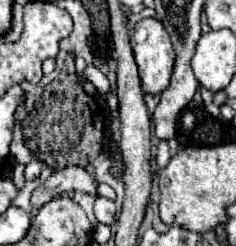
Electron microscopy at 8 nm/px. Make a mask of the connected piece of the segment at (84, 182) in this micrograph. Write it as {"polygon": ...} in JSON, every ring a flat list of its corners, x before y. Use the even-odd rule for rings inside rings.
{"polygon":[[66,166,62,170,52,172,52,176,32,192,30,202,32,202,32,208,42,208,42,204,72,190,80,190,96,196,96,186,98,186,96,178,90,176,84,168]]}

